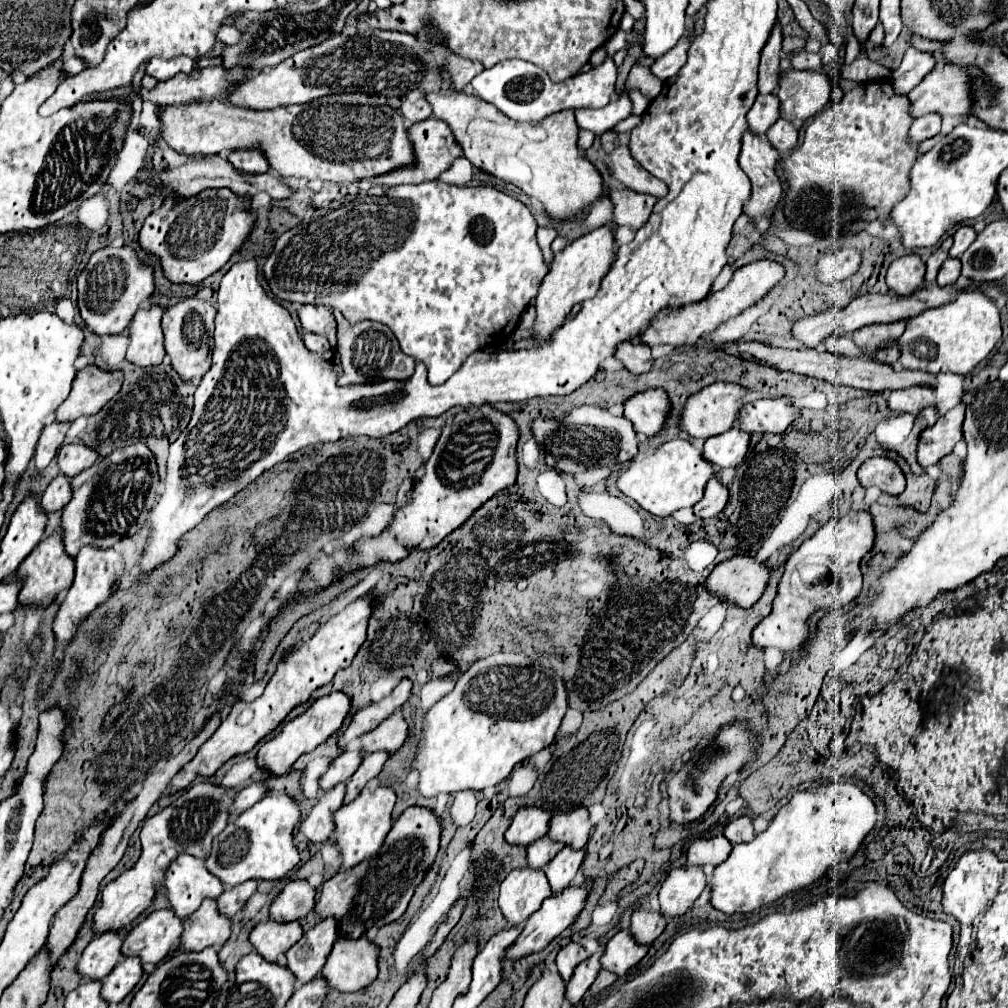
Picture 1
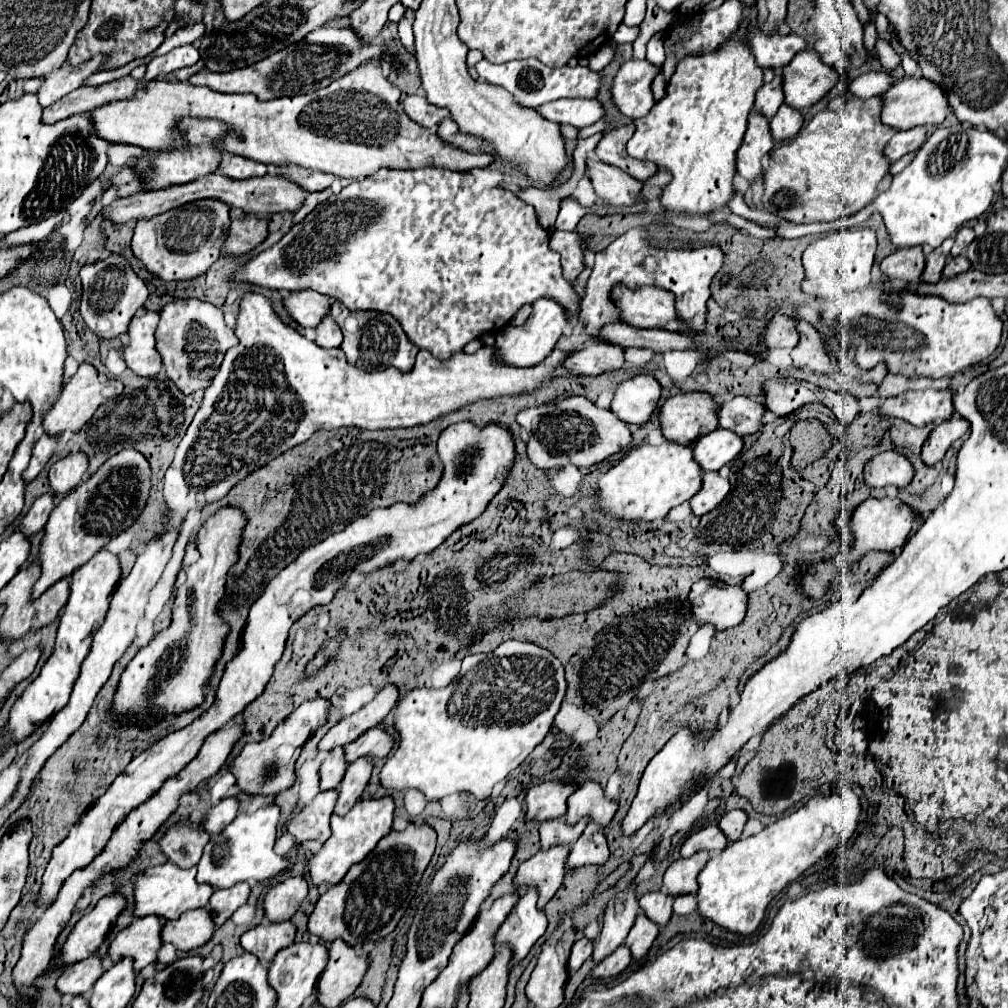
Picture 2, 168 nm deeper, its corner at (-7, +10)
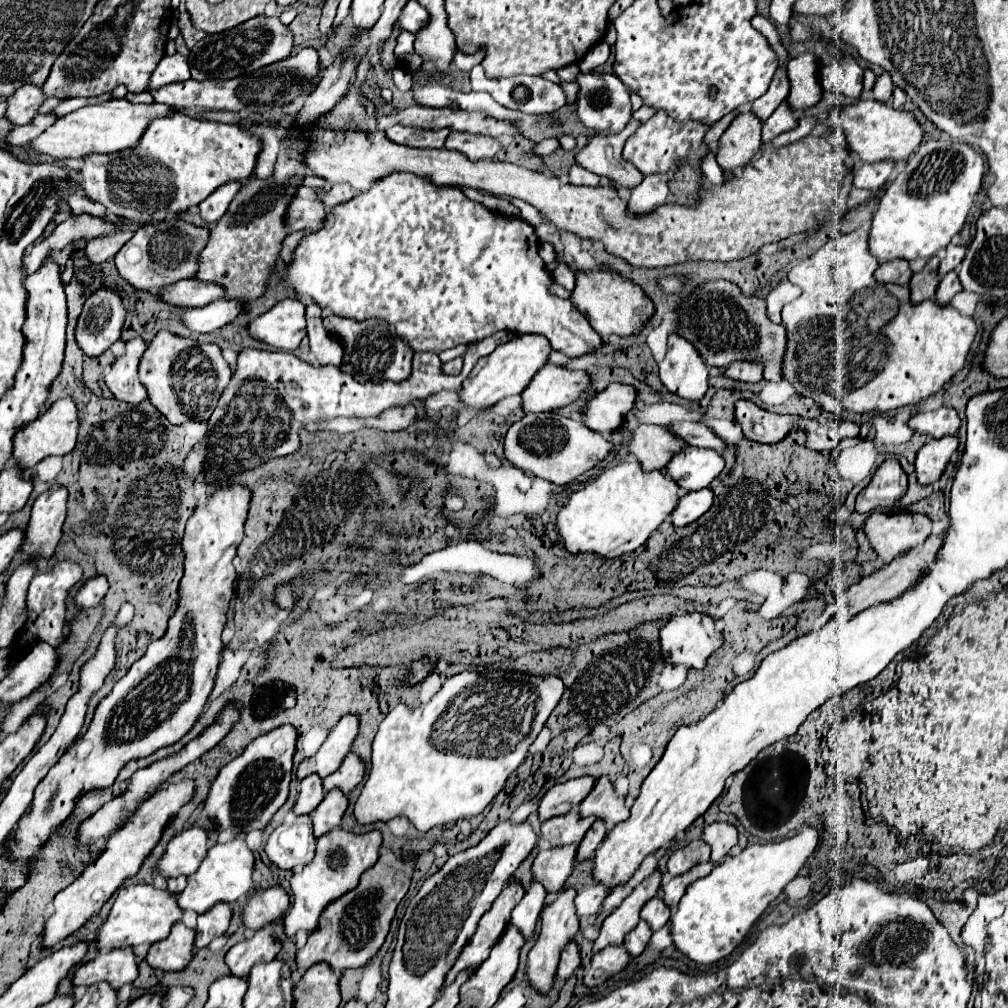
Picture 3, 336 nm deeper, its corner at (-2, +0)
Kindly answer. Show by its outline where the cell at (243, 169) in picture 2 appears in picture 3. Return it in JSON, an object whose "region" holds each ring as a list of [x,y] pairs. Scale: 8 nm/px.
{"region":[[[234,180],[234,182],[222,184],[220,188],[216,188],[216,192],[212,192],[212,196],[208,196],[206,200],[202,200],[198,204],[202,218],[210,224],[210,222],[216,222],[220,216],[224,216],[228,204],[234,200],[234,196],[240,192],[242,186],[244,186],[242,180]]]}

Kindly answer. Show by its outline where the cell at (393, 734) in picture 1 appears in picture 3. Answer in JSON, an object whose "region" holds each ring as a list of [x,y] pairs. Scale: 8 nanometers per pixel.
{"region":[[[348,754],[342,762],[342,766],[332,772],[330,776],[324,778],[324,790],[332,790],[332,788],[342,788],[342,792],[350,792],[362,778],[364,778],[364,772],[366,772],[366,766],[364,766],[364,760],[356,754]]]}

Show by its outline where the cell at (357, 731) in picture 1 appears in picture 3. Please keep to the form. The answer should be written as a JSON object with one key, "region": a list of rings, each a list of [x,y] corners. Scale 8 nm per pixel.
{"region":[[[346,714],[332,730],[332,734],[326,738],[326,742],[320,746],[320,750],[314,756],[302,760],[296,776],[302,780],[312,772],[318,772],[322,778],[332,774],[336,768],[340,768],[344,756],[350,752],[350,746],[356,740],[358,730],[360,718],[356,714]]]}

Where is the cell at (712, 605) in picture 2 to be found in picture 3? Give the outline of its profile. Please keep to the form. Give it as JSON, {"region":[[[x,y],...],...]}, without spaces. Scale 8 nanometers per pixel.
{"region":[[[686,612],[676,614],[668,620],[668,624],[660,630],[660,644],[664,656],[672,664],[686,664],[690,668],[704,668],[706,660],[724,644],[724,634],[716,630],[716,620],[702,612]]]}

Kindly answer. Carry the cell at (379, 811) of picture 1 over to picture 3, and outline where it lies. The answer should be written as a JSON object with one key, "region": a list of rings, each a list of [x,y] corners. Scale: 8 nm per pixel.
{"region":[[[336,828],[320,836],[318,846],[316,846],[316,858],[310,864],[306,864],[300,874],[296,872],[290,878],[294,902],[292,902],[292,908],[288,908],[288,912],[284,914],[286,934],[294,936],[298,930],[308,930],[308,932],[316,930],[316,922],[324,906],[336,900],[336,896],[342,896],[344,892],[356,888],[360,874],[376,864],[380,844],[382,844],[380,830],[372,830],[366,834],[354,834],[344,828]]]}

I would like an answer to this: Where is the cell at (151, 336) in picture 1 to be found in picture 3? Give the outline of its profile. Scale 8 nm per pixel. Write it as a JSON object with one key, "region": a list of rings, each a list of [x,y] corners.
{"region":[[[140,336],[132,338],[126,342],[124,356],[120,356],[108,368],[104,380],[118,400],[126,400],[132,404],[146,400],[144,384],[140,384],[140,378],[138,378],[138,362],[144,350],[146,350],[146,342]]]}

